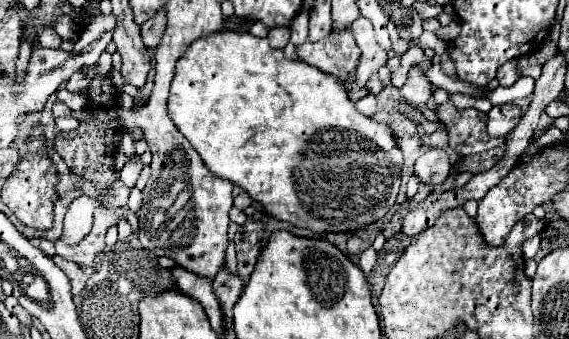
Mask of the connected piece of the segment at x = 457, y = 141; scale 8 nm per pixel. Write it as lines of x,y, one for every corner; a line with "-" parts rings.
452,100
436,108
436,116
448,126
450,148
460,156
472,156
506,144
506,138
492,138
486,132
486,114
476,108
458,110

